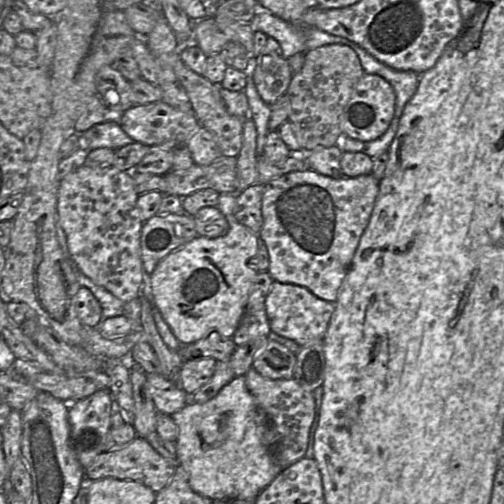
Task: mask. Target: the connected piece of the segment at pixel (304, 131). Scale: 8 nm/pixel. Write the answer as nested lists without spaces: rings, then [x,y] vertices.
[[[328,44],[305,53],[303,67],[293,74],[286,91],[290,100],[288,121],[302,151],[309,153],[336,144],[342,134],[345,106],[363,74],[359,57],[350,46]]]

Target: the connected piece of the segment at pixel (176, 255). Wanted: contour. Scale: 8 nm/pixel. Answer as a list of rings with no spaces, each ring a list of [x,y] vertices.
[[[221,193],[218,198],[218,202],[216,207],[219,211],[225,216],[229,229],[227,233],[223,236],[216,237],[216,238],[206,238],[202,236],[197,236],[196,238],[182,244],[175,250],[171,251],[167,256],[165,256],[154,268],[152,273],[149,275],[151,291],[152,291],[152,298],[154,303],[154,308],[156,308],[159,313],[161,314],[163,320],[169,326],[170,330],[172,331],[173,335],[181,344],[191,344],[195,341],[202,339],[209,335],[211,332],[217,332],[224,338],[231,338],[235,333],[239,321],[242,317],[242,314],[245,309],[245,305],[247,303],[249,292],[252,288],[252,285],[255,281],[255,277],[258,272],[252,267],[252,258],[255,256],[258,247],[260,245],[260,238],[259,234],[252,232],[247,227],[240,224],[234,216],[235,213],[235,199],[236,194],[233,193]]]

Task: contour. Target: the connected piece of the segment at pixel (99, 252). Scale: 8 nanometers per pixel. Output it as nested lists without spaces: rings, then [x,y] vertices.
[[[81,166],[58,185],[58,223],[66,234],[68,252],[78,271],[123,302],[141,295],[144,270],[140,255],[143,223],[138,215],[138,194],[130,171]]]

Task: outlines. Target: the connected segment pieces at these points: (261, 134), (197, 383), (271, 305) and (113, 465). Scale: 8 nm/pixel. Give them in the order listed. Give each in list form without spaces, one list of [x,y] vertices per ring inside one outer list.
[[[251,57],[249,66],[244,70],[247,75],[247,83],[243,92],[249,107],[247,119],[251,119],[256,128],[256,154],[259,155],[263,153],[265,138],[269,132],[271,106],[261,99],[252,80],[252,72],[255,65],[256,58]]]
[[[211,357],[183,361],[178,373],[178,383],[181,388],[189,395],[194,394],[210,380],[215,370],[216,361]]]
[[[272,282],[265,299],[265,310],[271,332],[303,346],[309,341],[323,339],[334,311],[334,304],[316,297],[305,287]]]
[[[136,436],[132,441],[108,452],[100,453],[85,468],[86,481],[95,481],[103,478],[116,478],[139,482],[155,493],[162,490],[172,478],[177,460],[168,460],[161,456],[146,438]]]

